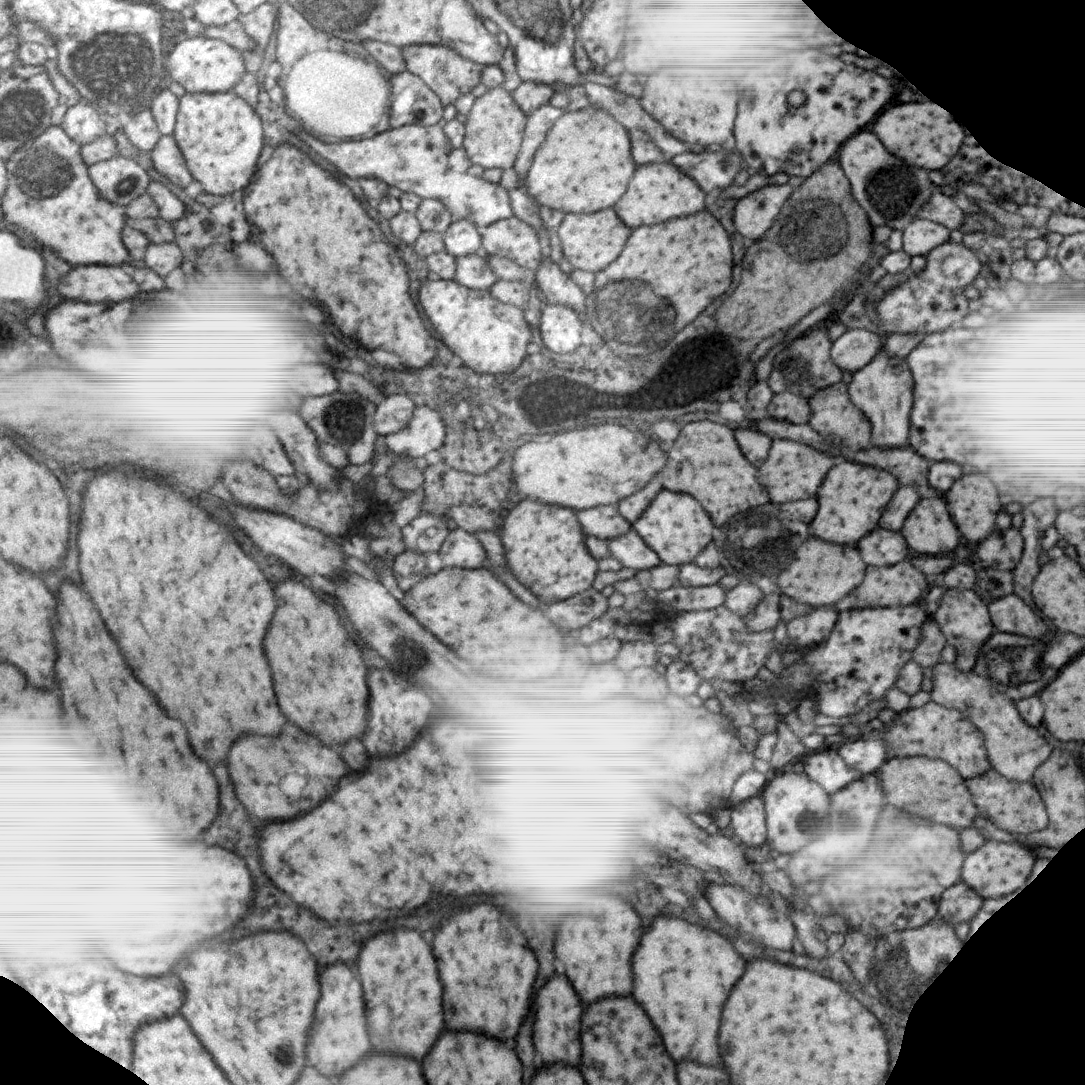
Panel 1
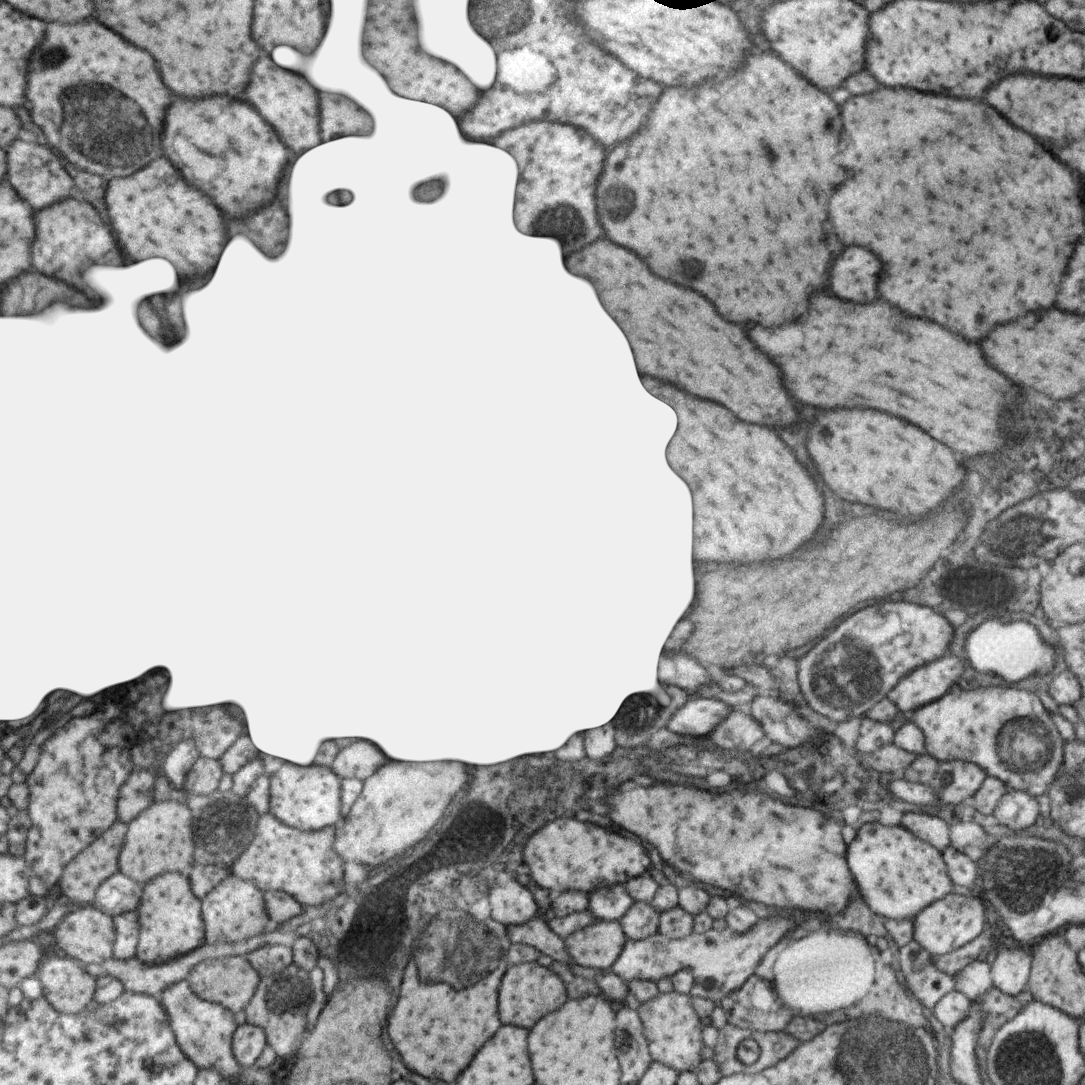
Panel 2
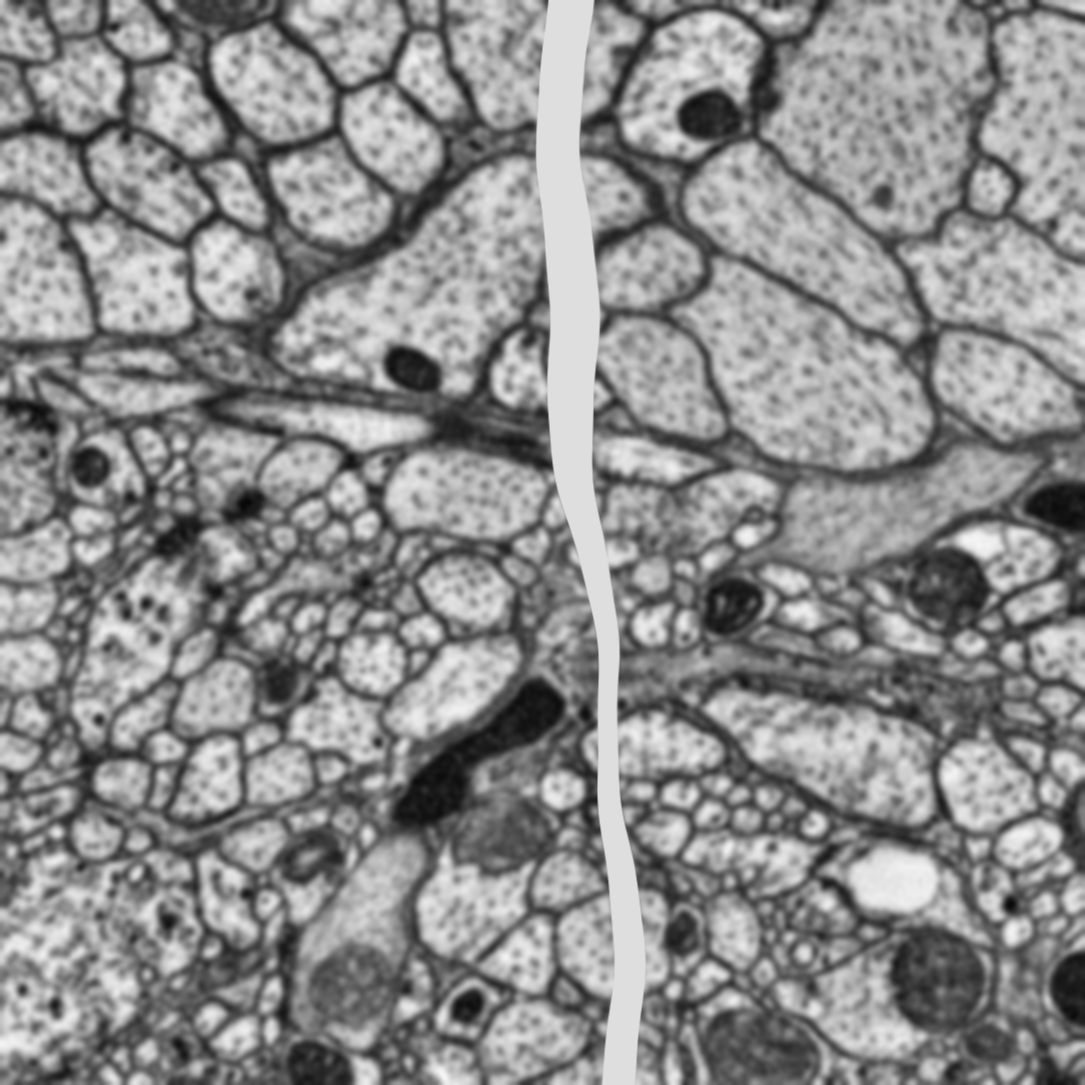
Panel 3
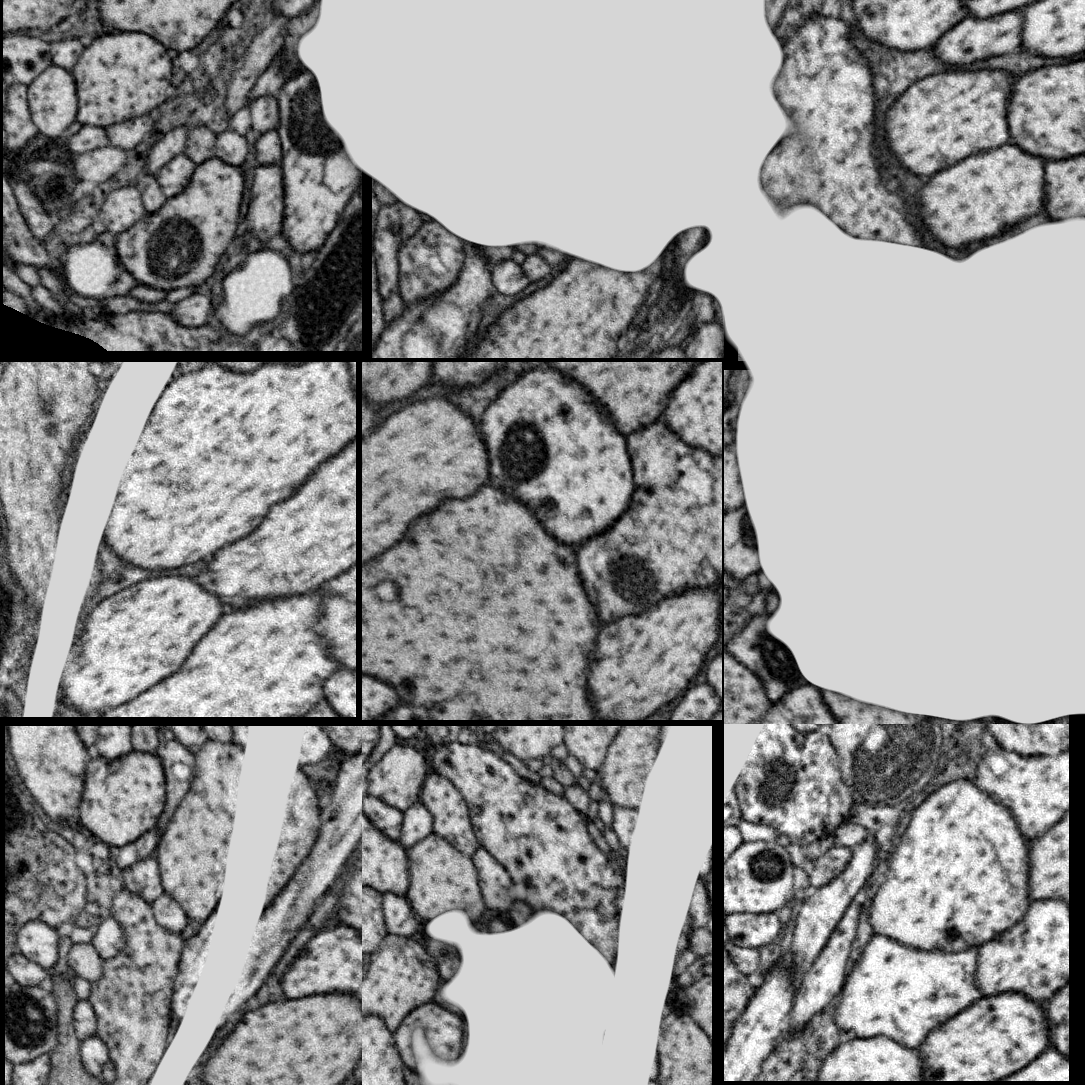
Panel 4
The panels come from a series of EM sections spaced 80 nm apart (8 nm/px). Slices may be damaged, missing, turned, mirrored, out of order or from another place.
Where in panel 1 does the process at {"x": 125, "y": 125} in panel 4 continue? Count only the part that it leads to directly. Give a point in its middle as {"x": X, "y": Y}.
{"x": 167, "y": 158}

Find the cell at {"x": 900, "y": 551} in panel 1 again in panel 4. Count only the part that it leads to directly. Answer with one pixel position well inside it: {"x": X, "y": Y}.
{"x": 415, "y": 824}

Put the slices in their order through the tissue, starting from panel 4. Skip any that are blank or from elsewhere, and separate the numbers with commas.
4, 3, 2, 1

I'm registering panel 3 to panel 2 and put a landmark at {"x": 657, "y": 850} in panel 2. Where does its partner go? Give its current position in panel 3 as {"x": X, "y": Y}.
{"x": 733, "y": 744}

